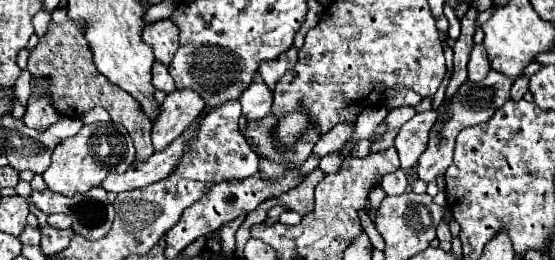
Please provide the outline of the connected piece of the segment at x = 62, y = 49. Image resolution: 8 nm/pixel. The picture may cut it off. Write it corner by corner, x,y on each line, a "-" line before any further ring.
69,21
65,23
49,23
47,33
39,39
37,47
29,55
29,65
27,69
31,71
33,79
35,77
51,77
51,97
55,109
65,115
65,117
81,117
85,111
93,107
105,107
115,123
121,123
135,145
135,159
143,161
149,155
153,155
153,145
151,145
151,119
147,113
143,113
141,105
123,89
113,85
107,77
103,77
93,61
91,61
91,51
87,49
87,41
83,33
79,33
79,25
71,25

